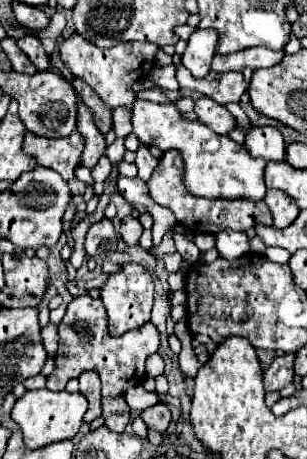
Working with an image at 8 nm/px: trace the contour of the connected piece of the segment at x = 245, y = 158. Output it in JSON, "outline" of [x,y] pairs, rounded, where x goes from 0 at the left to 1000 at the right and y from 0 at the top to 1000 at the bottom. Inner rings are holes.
{"outline":[[[440,216],[433,229],[433,290],[472,320],[511,320],[524,329],[577,329],[596,346],[596,403],[629,429],[674,434],[805,434],[850,438],[863,429],[857,373],[870,351],[831,346],[805,325],[765,312],[752,298],[713,298],[687,290],[648,264],[603,264],[564,224],[524,229],[466,216]]]}

